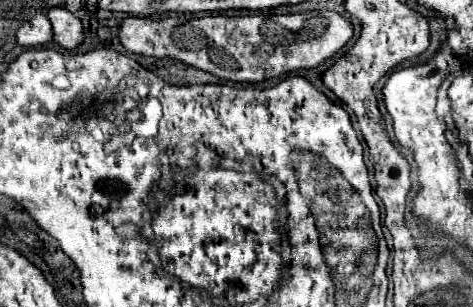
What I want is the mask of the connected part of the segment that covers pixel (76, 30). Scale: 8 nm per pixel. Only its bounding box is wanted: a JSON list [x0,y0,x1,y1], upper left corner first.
[47,8,85,50]

